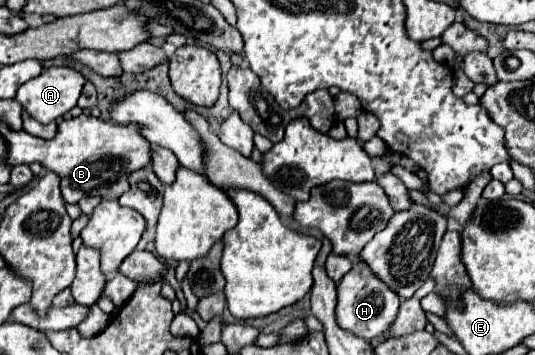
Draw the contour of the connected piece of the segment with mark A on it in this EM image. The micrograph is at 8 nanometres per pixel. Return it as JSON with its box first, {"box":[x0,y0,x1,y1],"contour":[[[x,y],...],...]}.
{"box":[17,66,85,124],"contour":[[[51,66],[43,70],[39,76],[35,76],[33,80],[27,80],[25,84],[21,84],[21,88],[17,90],[17,100],[23,106],[23,110],[29,112],[35,120],[39,120],[41,124],[49,124],[77,104],[83,84],[85,84],[85,78],[77,70],[69,66]]]}

